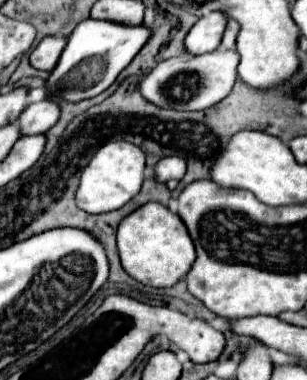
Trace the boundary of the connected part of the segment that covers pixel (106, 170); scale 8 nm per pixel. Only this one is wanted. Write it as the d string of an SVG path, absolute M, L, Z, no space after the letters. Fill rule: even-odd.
M108 141L102 145L92 161L86 165L80 177L80 187L76 191L76 203L88 213L108 213L126 205L142 187L144 181L144 151L128 141Z

